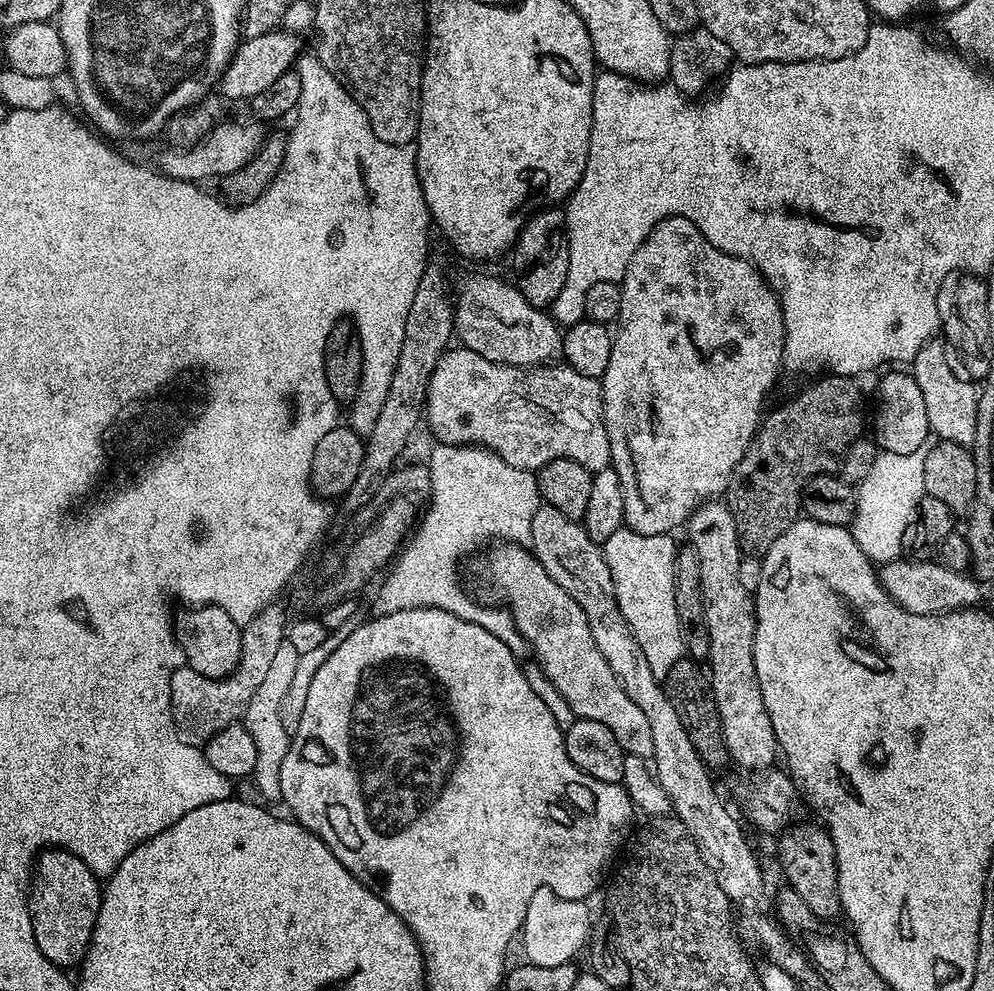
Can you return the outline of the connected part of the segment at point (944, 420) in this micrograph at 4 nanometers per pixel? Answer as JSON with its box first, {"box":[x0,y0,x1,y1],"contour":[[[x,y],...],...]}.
{"box":[910,338,978,445],"contour":[[[936,338],[929,340],[910,361],[910,373],[922,390],[931,435],[952,443],[972,445],[978,430],[978,388],[973,381],[958,378],[958,374],[950,370],[945,345]]]}

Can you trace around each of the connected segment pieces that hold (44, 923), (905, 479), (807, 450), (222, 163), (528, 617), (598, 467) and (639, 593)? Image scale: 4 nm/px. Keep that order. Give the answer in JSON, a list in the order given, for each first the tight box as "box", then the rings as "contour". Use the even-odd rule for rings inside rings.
[{"box":[27,848,101,970],"contour":[[[49,848],[35,857],[30,873],[30,891],[27,893],[28,917],[32,920],[32,933],[38,950],[56,967],[72,970],[83,961],[88,943],[92,941],[101,895],[101,881],[88,869],[86,862],[82,862],[82,858],[78,858],[73,852],[65,852],[63,848]]]},{"box":[850,451,925,566],"contour":[[[881,451],[876,457],[870,474],[856,488],[854,515],[850,531],[854,542],[869,560],[883,566],[901,555],[904,541],[914,524],[920,500],[925,496],[923,488],[923,451],[910,454],[894,454]]]},{"box":[726,374,864,550],"contour":[[[828,374],[825,375],[825,377],[825,380],[820,380],[817,384],[810,385],[805,392],[798,393],[793,400],[786,401],[781,408],[774,409],[772,413],[769,411],[767,415],[763,417],[762,427],[757,431],[756,437],[752,439],[752,444],[746,450],[746,454],[742,458],[742,462],[738,462],[738,466],[734,470],[732,483],[728,485],[726,493],[726,503],[728,505],[728,509],[732,511],[734,526],[736,527],[738,538],[740,539],[741,549],[756,550],[752,548],[760,548],[759,550],[766,550],[769,548],[769,546],[771,546],[773,542],[775,542],[775,540],[777,540],[778,537],[791,526],[791,524],[796,523],[798,517],[801,515],[804,488],[808,485],[809,480],[814,479],[815,476],[839,473],[840,464],[844,461],[846,450],[855,440],[861,439],[862,432],[860,432],[860,427],[864,424],[864,404],[860,401],[860,388],[856,385],[857,381],[850,376],[834,376]]]},{"box":[159,122,266,182],"contour":[[[260,122],[252,124],[220,124],[213,127],[211,134],[202,138],[192,148],[177,148],[167,150],[160,156],[159,171],[169,175],[173,180],[186,180],[189,182],[204,182],[234,174],[234,170],[242,170],[250,158],[262,146],[266,135],[265,125]]]},{"box":[488,542,654,757],"contour":[[[500,542],[488,556],[488,580],[492,583],[492,592],[497,596],[499,603],[511,612],[518,630],[526,638],[531,655],[536,655],[544,676],[556,687],[556,692],[568,703],[573,717],[582,720],[602,722],[602,726],[610,726],[614,738],[624,748],[627,755],[651,757],[654,750],[654,737],[650,734],[650,722],[646,722],[646,714],[638,710],[635,702],[630,702],[630,694],[620,687],[618,678],[610,666],[602,658],[598,646],[594,646],[594,634],[590,634],[590,622],[586,622],[586,614],[582,614],[582,606],[546,574],[540,561],[532,555],[527,547],[515,542]]]},{"box":[422,346,612,473],"contour":[[[463,346],[449,347],[441,356],[428,383],[428,394],[422,409],[428,428],[442,444],[474,444],[490,451],[510,466],[538,470],[554,458],[570,458],[590,473],[601,472],[612,462],[610,438],[604,425],[604,393],[597,377],[578,374],[567,363],[519,368],[490,362],[482,354]]]},{"box":[602,526,685,678],"contour":[[[627,526],[618,529],[602,545],[610,566],[610,574],[614,578],[614,594],[618,598],[618,606],[630,626],[634,630],[634,638],[638,638],[638,646],[646,654],[646,662],[650,662],[650,670],[658,678],[670,674],[670,666],[674,662],[685,659],[683,630],[680,627],[678,609],[675,605],[675,566],[678,544],[672,541],[671,535],[647,536],[630,530]]]}]

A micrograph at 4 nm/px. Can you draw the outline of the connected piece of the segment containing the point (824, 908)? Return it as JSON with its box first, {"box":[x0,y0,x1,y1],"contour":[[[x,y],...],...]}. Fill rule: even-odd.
{"box":[779,824,841,921],"contour":[[[800,824],[789,827],[779,837],[780,868],[784,871],[787,887],[792,888],[814,914],[823,920],[835,921],[841,915],[840,895],[838,894],[838,870],[834,842],[823,827],[812,824]]]}

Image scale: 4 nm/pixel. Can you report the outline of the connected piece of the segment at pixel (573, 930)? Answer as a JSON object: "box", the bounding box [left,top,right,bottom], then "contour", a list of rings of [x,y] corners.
{"box":[522,888,594,966],"contour":[[[549,888],[538,889],[534,898],[530,898],[530,906],[526,906],[526,918],[522,929],[522,940],[524,936],[523,959],[534,966],[562,966],[573,963],[577,959],[575,956],[579,952],[581,955],[585,951],[588,938],[592,935],[594,917],[592,917],[591,910],[587,908],[588,906],[583,900],[562,898]]]}

